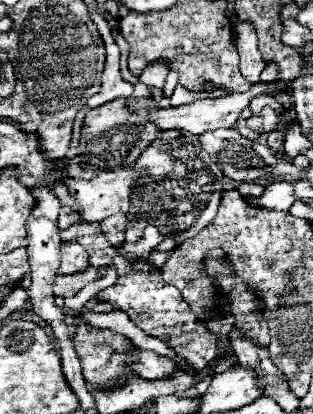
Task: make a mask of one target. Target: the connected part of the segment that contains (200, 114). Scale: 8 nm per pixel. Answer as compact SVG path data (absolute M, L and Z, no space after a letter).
M277 79L273 83L257 83L245 93L233 93L233 95L221 97L221 99L201 99L201 101L195 101L195 103L189 103L189 105L153 109L153 111L149 111L149 121L153 121L159 129L183 129L183 131L189 131L189 133L195 133L195 135L199 135L203 131L213 131L213 129L219 129L219 127L235 127L239 115L243 113L243 109L249 107L253 97L257 97L257 95L275 97L273 93L269 93L269 85L275 85L283 93L291 93L291 81L279 81Z

